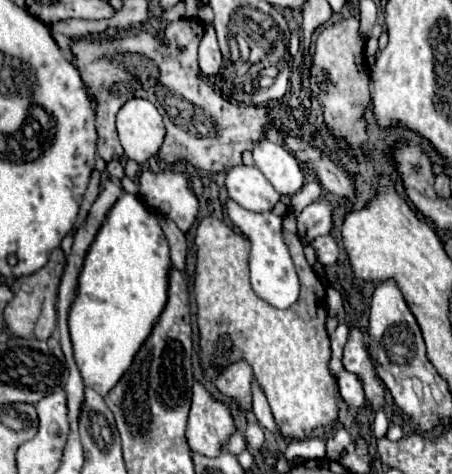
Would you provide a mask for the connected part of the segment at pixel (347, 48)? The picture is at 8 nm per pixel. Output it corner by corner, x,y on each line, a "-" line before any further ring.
343,18
323,28
323,32
317,36
311,64
311,92
323,102
325,124
335,136
345,138
351,146
361,146
367,140
363,106
369,102
369,72
357,18

